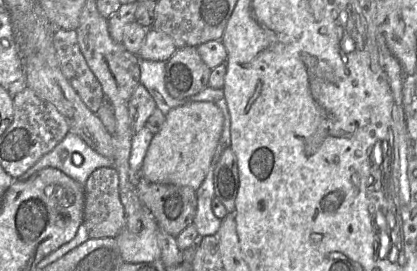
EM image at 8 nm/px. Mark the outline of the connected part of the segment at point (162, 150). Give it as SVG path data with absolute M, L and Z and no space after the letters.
M210 101L191 102L170 109L166 114L162 128L154 134L147 149L141 167L142 177L155 183L188 186L197 190L208 173L222 134L223 125L224 116L221 109Z

